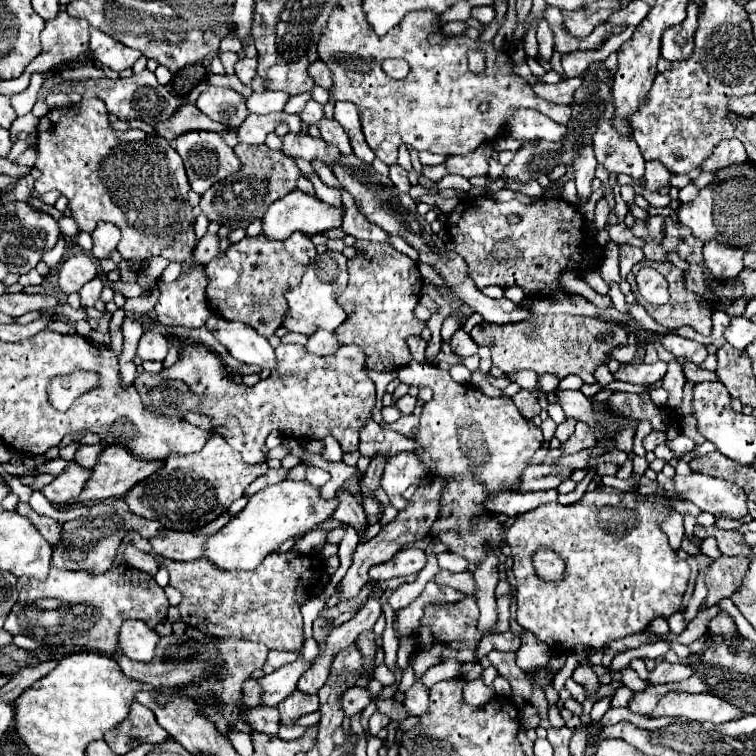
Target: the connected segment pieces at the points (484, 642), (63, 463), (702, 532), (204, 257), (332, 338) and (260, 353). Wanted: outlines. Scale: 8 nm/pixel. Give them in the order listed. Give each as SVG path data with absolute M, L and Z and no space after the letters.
M507 630L507 632L501 632L501 634L491 634L491 636L481 638L481 642L477 646L477 658L485 656L491 650L515 652L519 648L519 644L521 644L521 636L513 630Z
M57 458L57 460L51 460L51 468L45 468L45 466L37 466L39 472L49 472L49 474L61 474L67 466L69 466L71 460L63 460L63 458Z
M697 526L695 536L701 540L713 536L717 540L719 550L725 556L751 556L751 552L753 552L753 548L743 542L743 534L737 534L735 530L721 530L717 526L709 526L709 528Z
M205 234L197 248L195 248L195 256L193 256L193 266L205 266L209 264L209 260L213 260L219 254L219 238L217 234Z
M317 330L305 348L309 348L309 352L313 354L319 354L319 356L325 356L325 354L331 354L331 352L337 352L339 348L339 340L337 340L337 334L335 332L325 332L325 330Z
M211 316L205 328L229 350L235 360L259 368L269 368L271 372L277 368L273 346L267 338L249 328L249 324L227 322L221 316Z

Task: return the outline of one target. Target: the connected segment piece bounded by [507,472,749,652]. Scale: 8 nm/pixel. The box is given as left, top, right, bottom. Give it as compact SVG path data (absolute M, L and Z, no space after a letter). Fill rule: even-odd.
M689 474L689 476L675 476L675 494L671 498L663 498L663 502L651 502L647 496L639 492L619 492L609 486L597 486L591 492L571 504L561 506L559 502L543 504L533 512L525 512L515 518L515 522L507 528L507 542L513 552L513 574L517 582L517 622L525 630L531 630L539 640L543 640L553 652L555 650L569 650L579 644L603 648L613 640L625 638L629 634L643 632L655 618L667 618L679 610L683 594L687 590L689 580L689 566L685 560L675 558L673 548L667 542L667 534L661 530L661 522L667 518L671 504L677 500L695 502L703 512L721 514L727 518L743 518L747 516L747 502L749 496L743 488L733 482L719 480L705 474ZM547 546L553 548L567 566L567 576L559 584L541 582L531 564L531 554L539 548Z

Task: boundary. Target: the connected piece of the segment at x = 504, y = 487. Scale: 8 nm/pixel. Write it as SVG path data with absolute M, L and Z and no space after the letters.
M427 362L407 364L405 368L399 370L399 380L411 386L423 384L433 390L433 400L423 404L421 424L417 434L413 436L413 440L417 442L417 448L413 450L413 454L417 454L417 458L425 464L429 476L453 476L453 480L477 480L479 484L483 484L487 496L519 490L523 470L529 466L529 460L533 458L533 454L543 446L543 434L531 420L519 414L511 398L483 396L473 386L457 384L449 376L449 372L441 370L439 366L431 366Z

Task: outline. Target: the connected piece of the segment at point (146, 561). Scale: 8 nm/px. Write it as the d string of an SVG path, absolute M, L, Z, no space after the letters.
M125 546L123 558L125 558L125 564L127 564L127 566L133 566L133 568L137 568L137 570L143 570L143 572L147 572L147 574L151 574L151 576L157 574L157 568L159 568L159 566L157 566L157 562L153 560L151 554L143 554L143 552L139 552L139 550L133 548L133 546Z

